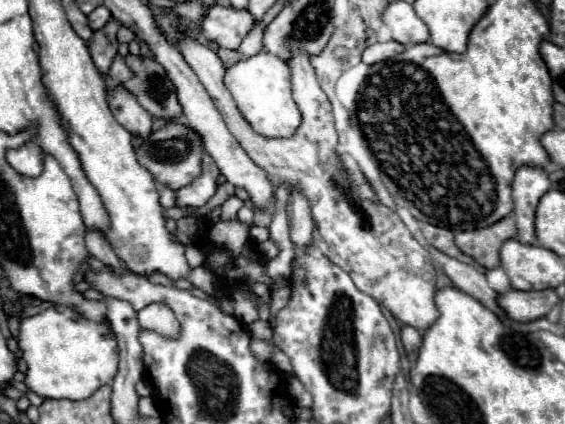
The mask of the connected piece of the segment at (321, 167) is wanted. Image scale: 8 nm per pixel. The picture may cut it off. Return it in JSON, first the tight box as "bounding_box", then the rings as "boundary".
{"bounding_box":[178,30,438,330],"boundary":[[[188,30],[180,32],[178,46],[180,46],[180,54],[184,56],[186,64],[196,72],[196,76],[202,82],[202,86],[206,88],[208,96],[214,100],[222,120],[226,122],[232,136],[240,142],[244,152],[260,168],[264,168],[274,182],[284,184],[284,186],[288,186],[288,188],[292,188],[292,190],[306,196],[306,200],[310,202],[310,208],[312,208],[312,218],[314,218],[314,244],[322,250],[322,254],[326,258],[330,258],[334,264],[342,266],[342,270],[346,270],[350,274],[350,278],[354,278],[354,284],[358,286],[358,290],[362,290],[364,294],[370,294],[376,302],[380,302],[384,308],[388,308],[392,312],[392,316],[398,318],[402,324],[410,324],[410,326],[414,326],[418,330],[426,330],[426,326],[430,326],[438,318],[438,310],[434,306],[436,270],[434,270],[434,266],[430,262],[430,254],[410,234],[410,230],[404,226],[404,222],[398,218],[398,214],[392,214],[390,208],[382,206],[380,202],[362,200],[356,194],[356,190],[350,186],[346,168],[344,168],[344,164],[342,164],[342,160],[340,160],[340,156],[336,152],[338,134],[334,138],[334,118],[332,118],[330,100],[324,94],[324,90],[320,88],[320,84],[316,80],[316,74],[314,74],[314,68],[310,66],[306,54],[298,54],[298,58],[292,58],[288,62],[290,72],[292,72],[292,96],[294,96],[294,102],[298,104],[298,108],[302,112],[302,126],[296,130],[294,138],[280,138],[280,140],[272,138],[272,140],[268,140],[268,138],[262,138],[262,136],[254,134],[254,130],[250,130],[248,122],[238,112],[230,92],[224,86],[226,68],[224,68],[220,56],[212,48],[206,48],[198,40],[194,40]]]}

